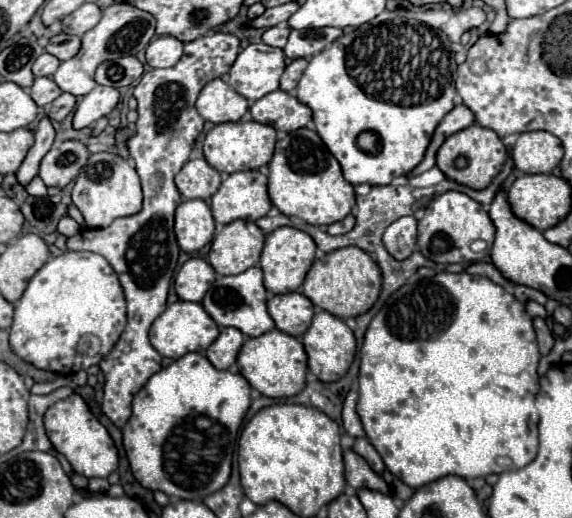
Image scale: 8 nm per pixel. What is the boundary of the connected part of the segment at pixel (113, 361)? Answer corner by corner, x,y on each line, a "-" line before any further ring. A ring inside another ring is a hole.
228,33
204,35
184,43
184,55
174,67
152,69
142,75
134,87
138,101
138,121
132,141
128,141
130,157
136,161
140,175
144,205
136,215
120,217
104,229
82,229
78,235
68,237
66,247
70,251
94,251
102,255
118,273
126,303
128,323
120,341
112,353
100,361
100,369
106,377
102,411
122,427
132,415
132,399
146,385
146,381
162,369
160,353
150,345
148,331
154,319
166,309
166,297
174,269
178,263
178,241
174,237
174,211
180,205
180,191
174,185
174,175
188,161
196,137
204,127
204,119
198,115
194,103
200,89
230,71
238,57
240,41

